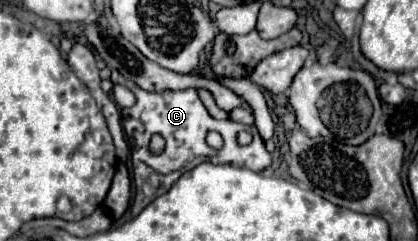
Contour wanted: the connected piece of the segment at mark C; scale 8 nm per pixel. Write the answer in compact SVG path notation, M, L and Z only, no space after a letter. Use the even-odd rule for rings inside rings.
M113 70L111 74L111 82L113 84L123 84L127 86L135 96L137 96L137 102L135 106L131 108L123 108L121 110L121 124L123 124L123 130L133 146L133 152L135 152L135 160L133 160L133 180L135 180L135 200L133 200L133 206L131 206L131 212L133 216L137 216L147 204L149 200L141 200L141 192L143 196L155 200L157 196L161 196L163 192L167 192L173 182L181 176L181 166L191 158L191 156L205 156L205 162L213 162L213 164L227 164L223 162L225 156L219 156L219 154L213 154L213 148L207 146L205 142L205 136L209 130L215 130L223 136L223 148L221 152L229 152L231 148L237 148L237 142L235 142L235 136L239 130L243 130L245 126L239 124L239 122L233 122L233 120L215 120L207 108L203 106L203 102L199 100L197 96L197 90L195 88L187 88L187 90L177 90L177 92L143 92L143 88L139 88L133 80L127 80L123 78L117 70ZM153 134L161 134L167 142L163 154L159 156L153 156L149 152L149 140ZM171 172L171 174L169 174ZM153 184L155 186L149 186ZM145 190L151 190L149 194Z

